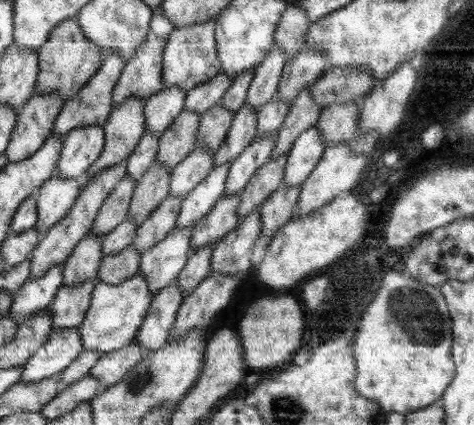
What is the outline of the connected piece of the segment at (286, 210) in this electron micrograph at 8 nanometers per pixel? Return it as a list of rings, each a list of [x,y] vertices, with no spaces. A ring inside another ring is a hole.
[[[302,185],[275,190],[259,208],[262,216],[262,236],[271,240],[278,229],[288,223],[292,210],[299,203]]]

